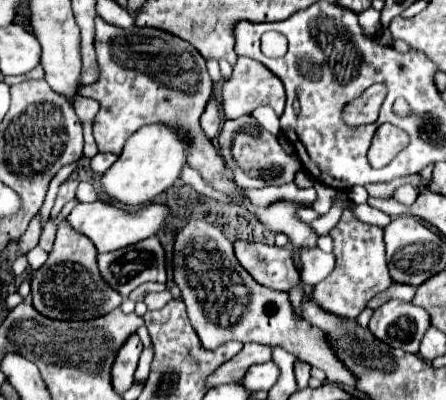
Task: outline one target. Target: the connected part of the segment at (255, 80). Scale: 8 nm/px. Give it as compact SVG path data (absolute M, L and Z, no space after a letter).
M239 56L235 66L233 66L231 78L225 80L225 84L223 84L223 98L221 98L223 114L227 120L235 120L239 116L251 114L257 106L263 106L263 104L271 106L277 112L277 116L281 116L283 108L285 108L283 84L261 62L255 62L253 58L247 58L247 56Z

